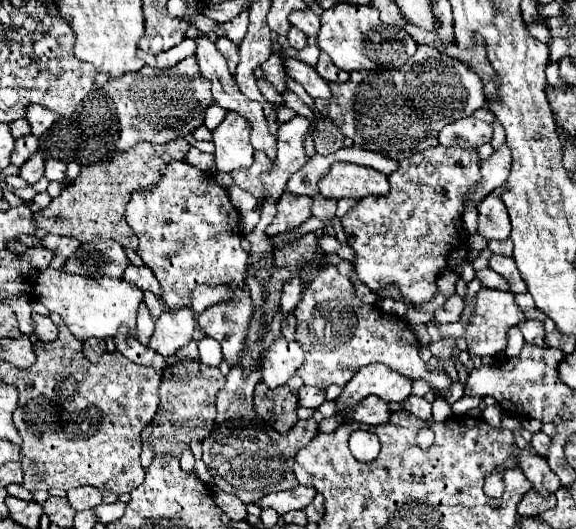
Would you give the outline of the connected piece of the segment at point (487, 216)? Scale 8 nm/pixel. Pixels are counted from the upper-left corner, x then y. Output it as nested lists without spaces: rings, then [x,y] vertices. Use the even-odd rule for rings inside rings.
[[[506,187],[494,189],[478,203],[478,233],[486,241],[504,241],[510,237],[510,219],[506,207],[502,205],[502,193]]]

